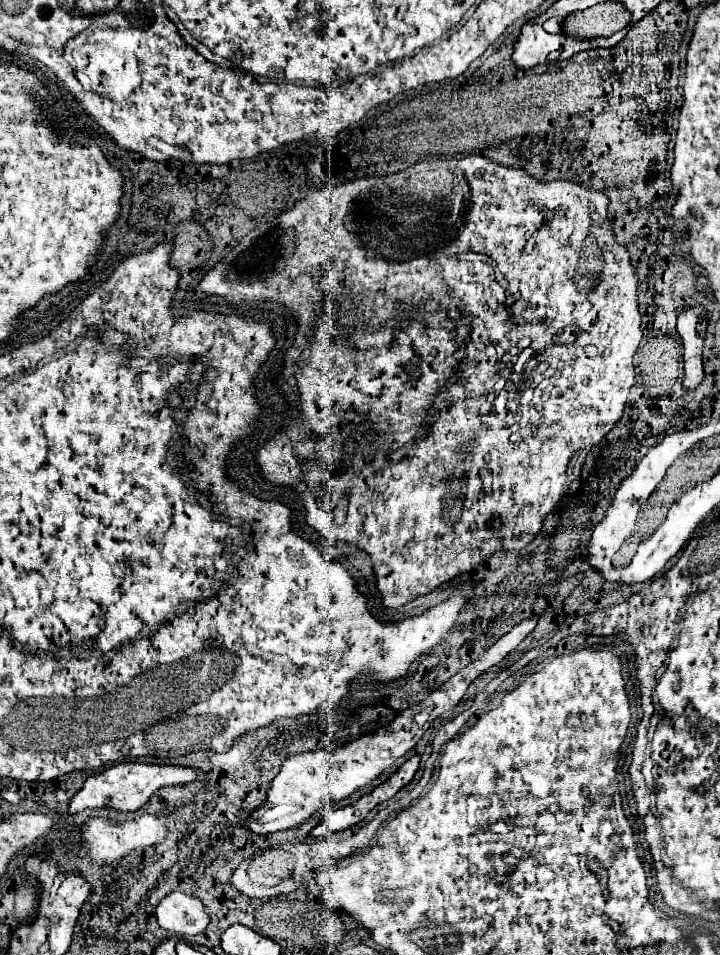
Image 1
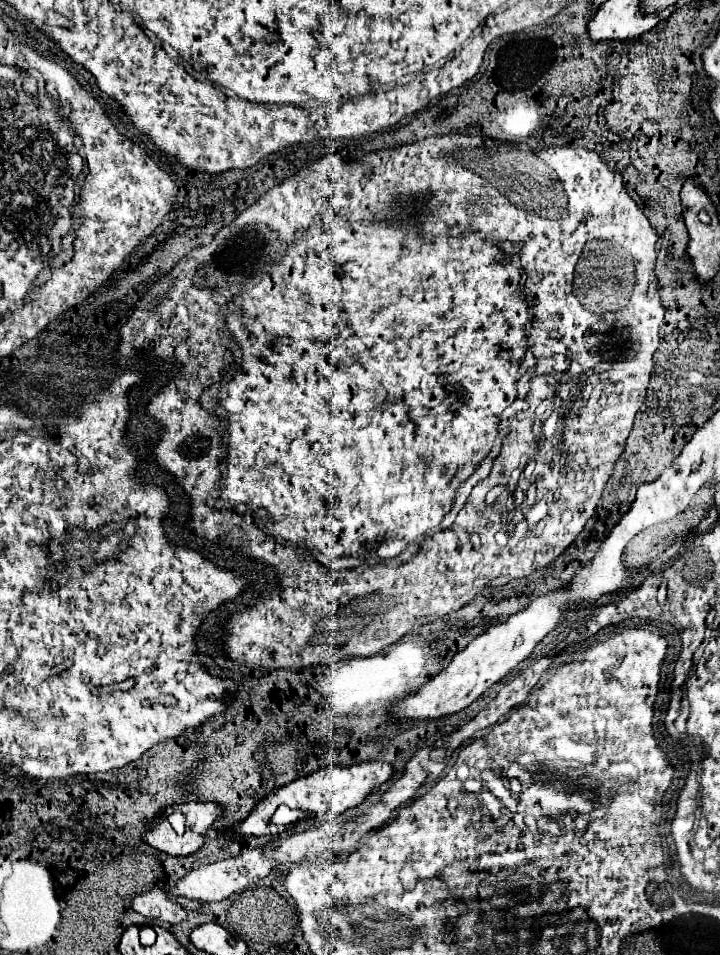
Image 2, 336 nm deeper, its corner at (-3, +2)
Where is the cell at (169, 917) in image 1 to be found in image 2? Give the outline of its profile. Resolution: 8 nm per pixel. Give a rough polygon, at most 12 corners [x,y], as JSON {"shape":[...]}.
{"shape":[[165,890],[133,898],[131,908],[145,918],[179,924],[187,912]]}

